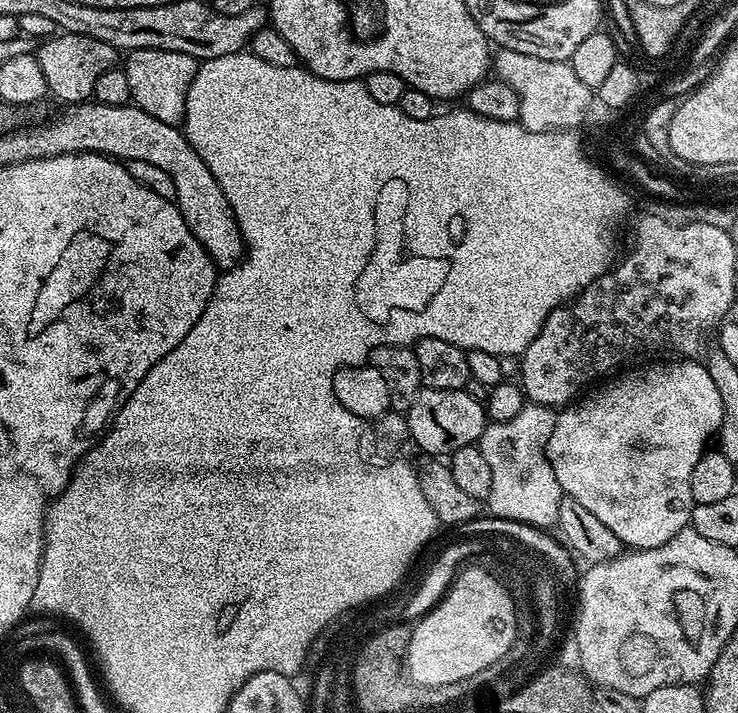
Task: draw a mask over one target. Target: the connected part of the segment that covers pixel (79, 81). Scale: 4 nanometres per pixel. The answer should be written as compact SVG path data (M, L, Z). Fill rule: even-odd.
M61 31L59 34L43 41L35 53L38 62L42 66L42 74L46 74L46 86L49 93L60 100L65 100L65 105L75 106L81 102L87 101L92 96L94 82L106 74L106 70L117 67L118 56L117 49L106 46L106 42L99 41L95 38L83 36L82 34L72 34Z

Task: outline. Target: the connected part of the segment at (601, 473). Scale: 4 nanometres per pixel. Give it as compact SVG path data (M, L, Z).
M668 358L665 361L665 364L648 364L645 368L632 368L629 372L621 371L604 382L609 384L601 383L599 385L601 388L593 396L585 395L575 406L565 407L557 415L554 430L550 434L548 445L544 448L554 470L554 478L558 478L561 493L564 496L572 496L583 508L590 510L590 514L594 514L594 518L598 518L602 526L609 528L623 545L632 550L662 546L670 542L670 538L674 538L678 530L689 527L694 503L690 490L690 474L694 474L694 466L698 466L698 462L704 457L709 447L708 439L711 436L713 439L722 426L722 394L718 394L714 378L710 378L707 367L701 361L699 364L699 359L696 358Z

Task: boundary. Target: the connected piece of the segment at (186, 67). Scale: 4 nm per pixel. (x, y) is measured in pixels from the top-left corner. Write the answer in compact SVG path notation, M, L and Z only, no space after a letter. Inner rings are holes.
M134 50L127 53L128 61L122 64L126 74L126 82L130 82L131 103L141 108L158 122L179 125L186 110L186 94L190 90L190 82L194 82L194 74L198 67L190 54L174 54L158 50Z

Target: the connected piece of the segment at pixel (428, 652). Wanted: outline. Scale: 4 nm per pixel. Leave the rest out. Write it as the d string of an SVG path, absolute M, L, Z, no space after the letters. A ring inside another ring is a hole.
M464 569L443 602L411 625L407 675L422 687L441 688L444 684L460 684L498 662L518 637L518 605L508 592L511 591L486 570Z

